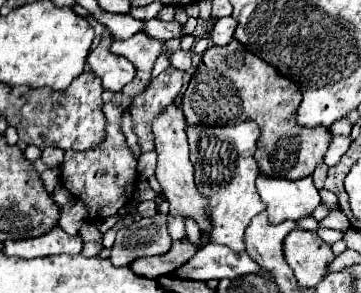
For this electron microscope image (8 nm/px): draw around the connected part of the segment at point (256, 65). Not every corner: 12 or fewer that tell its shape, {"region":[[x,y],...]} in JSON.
{"region":[[238,40],[204,52],[188,124],[262,130],[260,172],[298,180],[332,142],[302,94]]}

